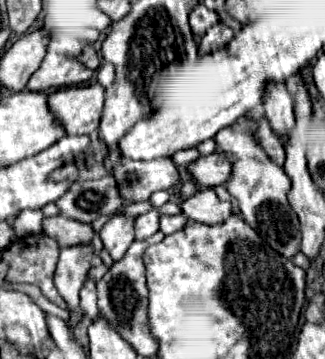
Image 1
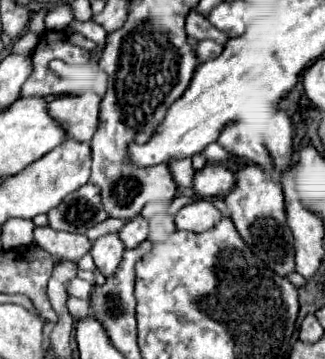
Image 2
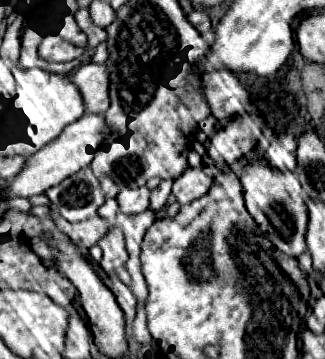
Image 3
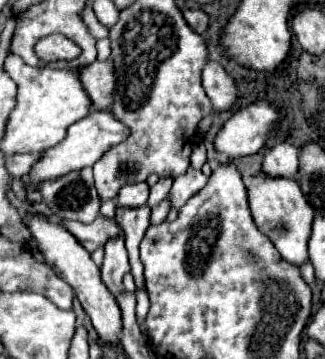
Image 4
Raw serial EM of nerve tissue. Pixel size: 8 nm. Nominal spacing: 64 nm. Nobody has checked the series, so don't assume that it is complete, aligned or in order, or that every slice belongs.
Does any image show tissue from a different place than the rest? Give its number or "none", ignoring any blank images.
none

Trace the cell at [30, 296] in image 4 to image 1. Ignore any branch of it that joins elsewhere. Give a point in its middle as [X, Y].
[7, 314]

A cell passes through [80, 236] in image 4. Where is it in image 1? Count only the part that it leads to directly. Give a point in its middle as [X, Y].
[66, 231]

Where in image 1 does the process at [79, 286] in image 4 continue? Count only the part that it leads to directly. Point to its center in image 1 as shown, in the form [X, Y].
[111, 355]

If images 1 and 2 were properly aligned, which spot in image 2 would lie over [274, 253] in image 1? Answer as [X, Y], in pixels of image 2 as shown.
[265, 265]

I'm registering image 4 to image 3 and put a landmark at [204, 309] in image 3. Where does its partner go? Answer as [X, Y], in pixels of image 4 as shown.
[204, 309]

